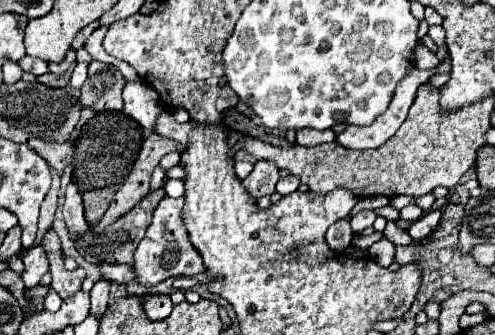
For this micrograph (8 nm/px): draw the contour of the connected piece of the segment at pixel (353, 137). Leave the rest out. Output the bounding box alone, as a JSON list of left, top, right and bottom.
[338,67,436,149]

